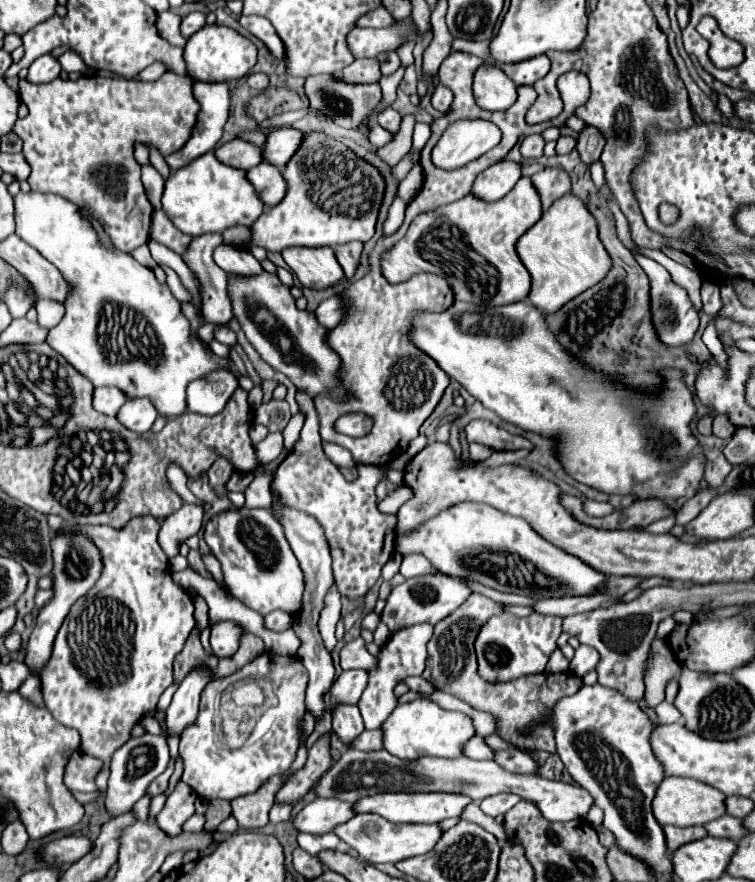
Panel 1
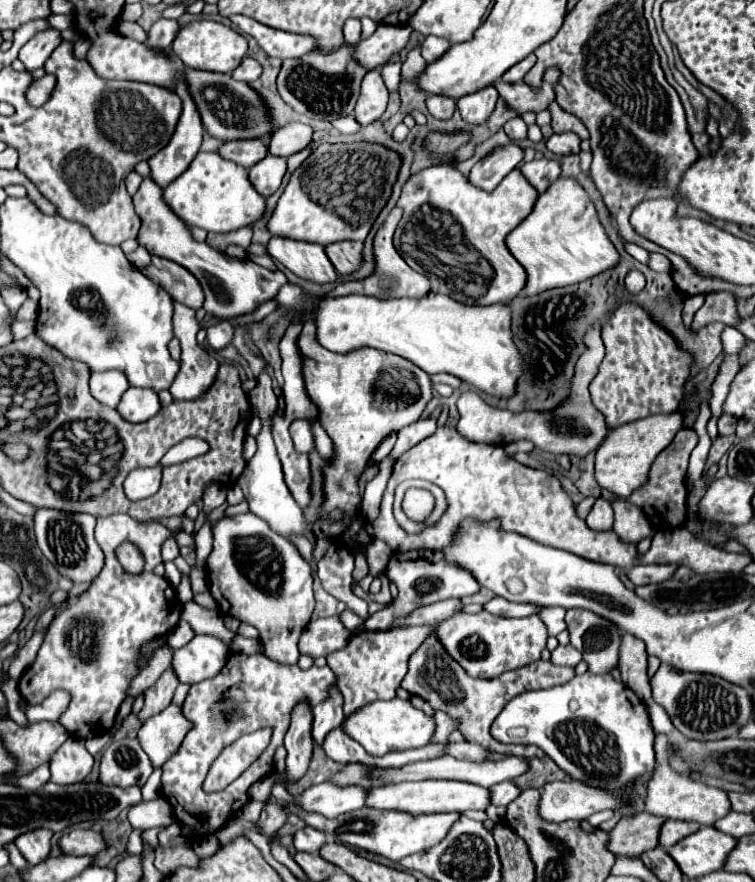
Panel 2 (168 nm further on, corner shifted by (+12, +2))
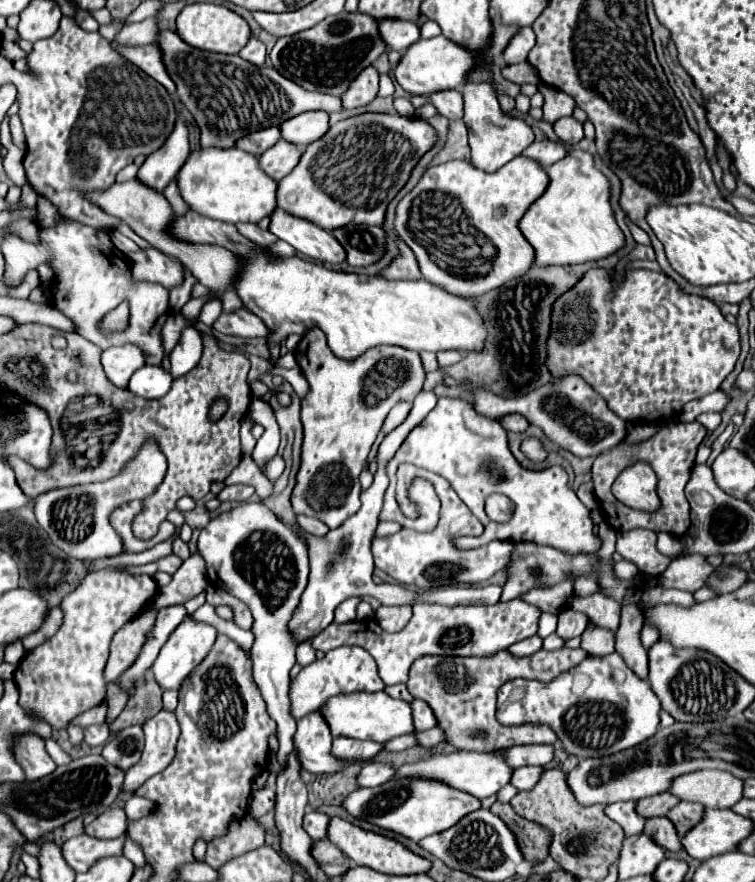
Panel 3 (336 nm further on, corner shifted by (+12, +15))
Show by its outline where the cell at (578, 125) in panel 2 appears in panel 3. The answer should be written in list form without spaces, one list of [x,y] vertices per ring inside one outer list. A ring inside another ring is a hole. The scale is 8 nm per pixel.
[[[544,82],[538,84],[538,90],[544,94],[544,120],[546,122],[556,122],[558,118],[564,118],[564,116],[572,116],[572,110],[576,108],[576,102],[564,94],[562,90],[558,88],[552,88]]]

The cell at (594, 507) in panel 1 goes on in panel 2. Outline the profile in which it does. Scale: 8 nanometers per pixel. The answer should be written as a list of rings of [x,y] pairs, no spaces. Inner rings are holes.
[[[596,499],[590,515],[586,517],[586,523],[590,529],[596,529],[596,531],[604,531],[604,529],[612,529],[612,523],[614,523],[614,513],[612,513],[612,507],[606,499]]]

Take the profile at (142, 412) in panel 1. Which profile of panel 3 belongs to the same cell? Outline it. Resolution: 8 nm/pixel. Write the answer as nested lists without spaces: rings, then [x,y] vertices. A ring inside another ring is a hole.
[[[146,364],[130,378],[128,388],[142,398],[162,398],[164,394],[168,394],[172,380],[172,374],[162,366]]]

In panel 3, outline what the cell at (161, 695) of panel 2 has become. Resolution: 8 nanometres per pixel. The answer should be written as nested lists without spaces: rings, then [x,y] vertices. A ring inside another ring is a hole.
[[[148,678],[128,698],[128,704],[122,710],[122,714],[110,724],[110,732],[118,734],[128,726],[134,726],[134,724],[142,726],[146,720],[156,716],[156,712],[160,712],[160,710],[162,710],[162,688],[156,684],[154,678]]]

